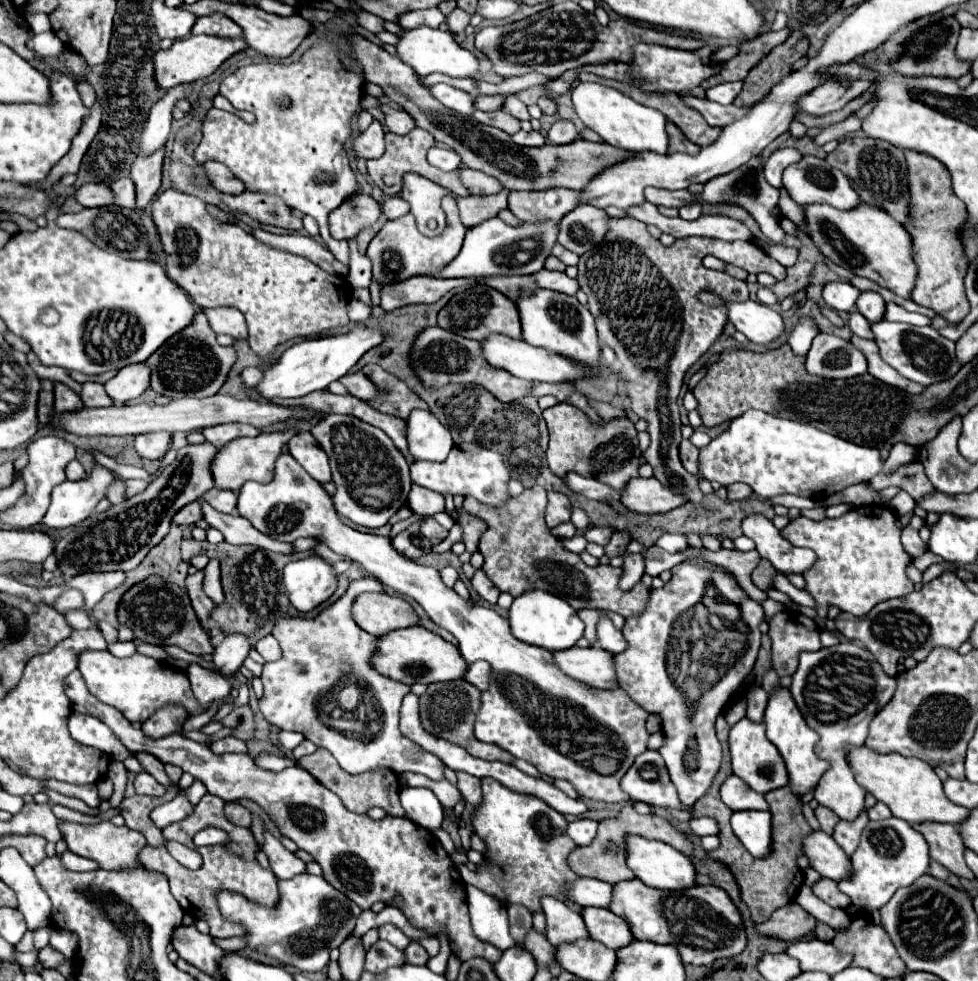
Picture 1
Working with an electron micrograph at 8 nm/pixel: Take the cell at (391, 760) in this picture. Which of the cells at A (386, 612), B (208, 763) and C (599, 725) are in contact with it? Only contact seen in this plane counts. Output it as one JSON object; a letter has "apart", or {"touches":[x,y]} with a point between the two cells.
{"A":{"touches":[354,618]},"B":"apart","C":{"touches":[377,579]}}

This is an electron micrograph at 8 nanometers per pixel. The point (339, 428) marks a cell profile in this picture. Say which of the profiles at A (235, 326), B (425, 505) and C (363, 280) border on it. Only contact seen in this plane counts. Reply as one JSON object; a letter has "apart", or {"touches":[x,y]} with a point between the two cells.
{"A":"apart","B":{"touches":[408,494]},"C":"apart"}

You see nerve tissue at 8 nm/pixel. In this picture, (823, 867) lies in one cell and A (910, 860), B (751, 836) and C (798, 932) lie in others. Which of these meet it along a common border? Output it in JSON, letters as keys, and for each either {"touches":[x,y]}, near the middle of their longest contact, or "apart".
{"A":{"touches":[849,873]},"B":"apart","C":"apart"}

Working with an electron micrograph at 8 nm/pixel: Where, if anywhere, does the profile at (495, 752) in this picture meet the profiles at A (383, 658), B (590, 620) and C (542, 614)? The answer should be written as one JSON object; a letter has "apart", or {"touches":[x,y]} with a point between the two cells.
{"A":{"touches":[444,681]},"B":"apart","C":"apart"}

